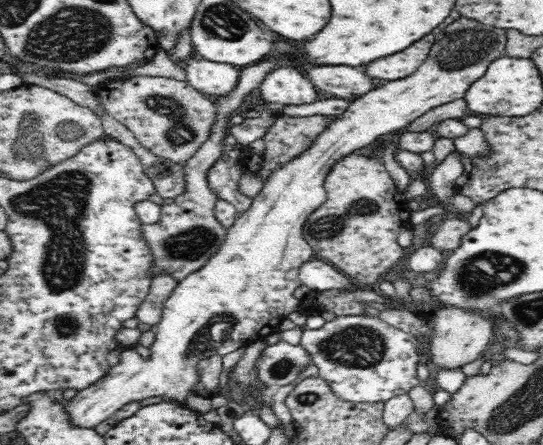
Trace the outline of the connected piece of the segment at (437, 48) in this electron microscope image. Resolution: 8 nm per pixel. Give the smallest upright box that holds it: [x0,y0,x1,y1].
[66,17,507,428]

